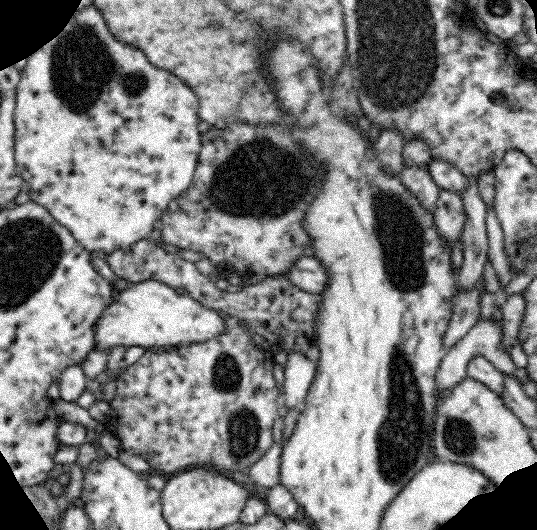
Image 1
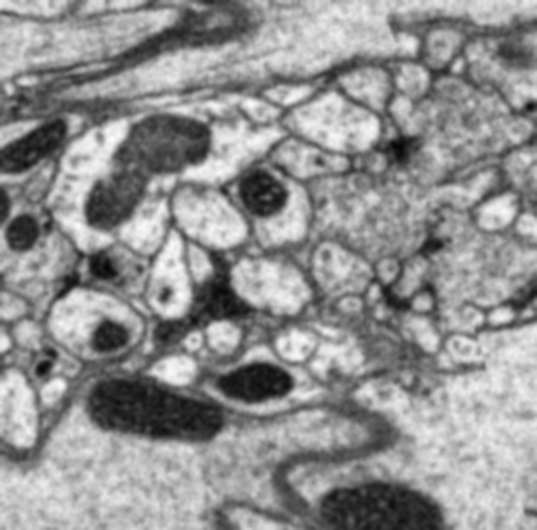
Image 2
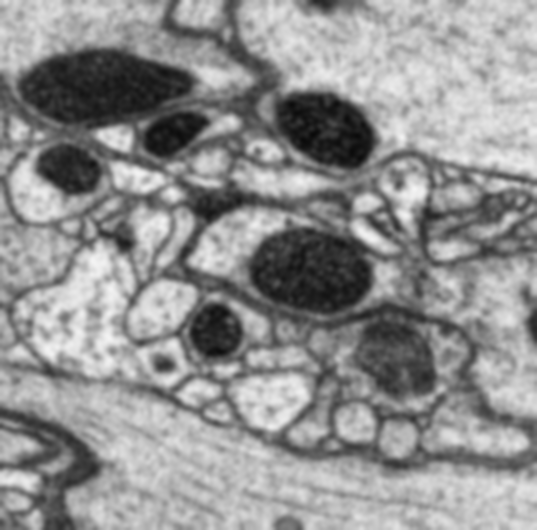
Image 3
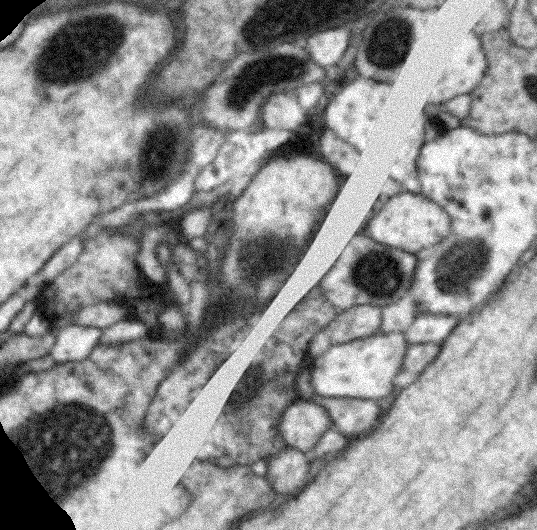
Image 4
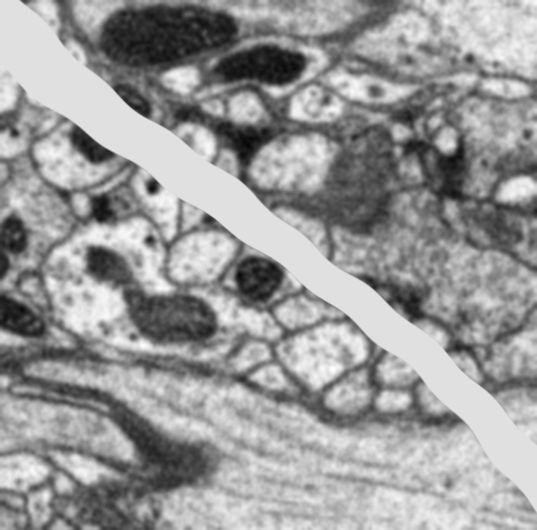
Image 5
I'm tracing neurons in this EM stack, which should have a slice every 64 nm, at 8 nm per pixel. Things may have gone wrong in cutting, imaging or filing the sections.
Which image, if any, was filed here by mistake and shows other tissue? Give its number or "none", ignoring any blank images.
1

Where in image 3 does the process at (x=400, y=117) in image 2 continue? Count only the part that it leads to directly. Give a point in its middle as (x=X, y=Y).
(x=355, y=424)

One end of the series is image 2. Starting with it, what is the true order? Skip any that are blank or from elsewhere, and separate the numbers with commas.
2, 5, 4, 3

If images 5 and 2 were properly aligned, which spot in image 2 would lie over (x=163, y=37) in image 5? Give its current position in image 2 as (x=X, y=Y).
(x=143, y=408)

